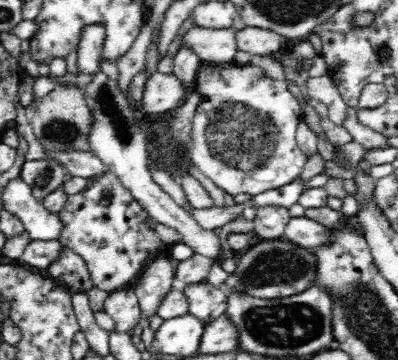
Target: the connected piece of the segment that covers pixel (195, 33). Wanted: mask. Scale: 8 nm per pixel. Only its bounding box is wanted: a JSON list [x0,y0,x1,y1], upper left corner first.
[180,24,239,63]

